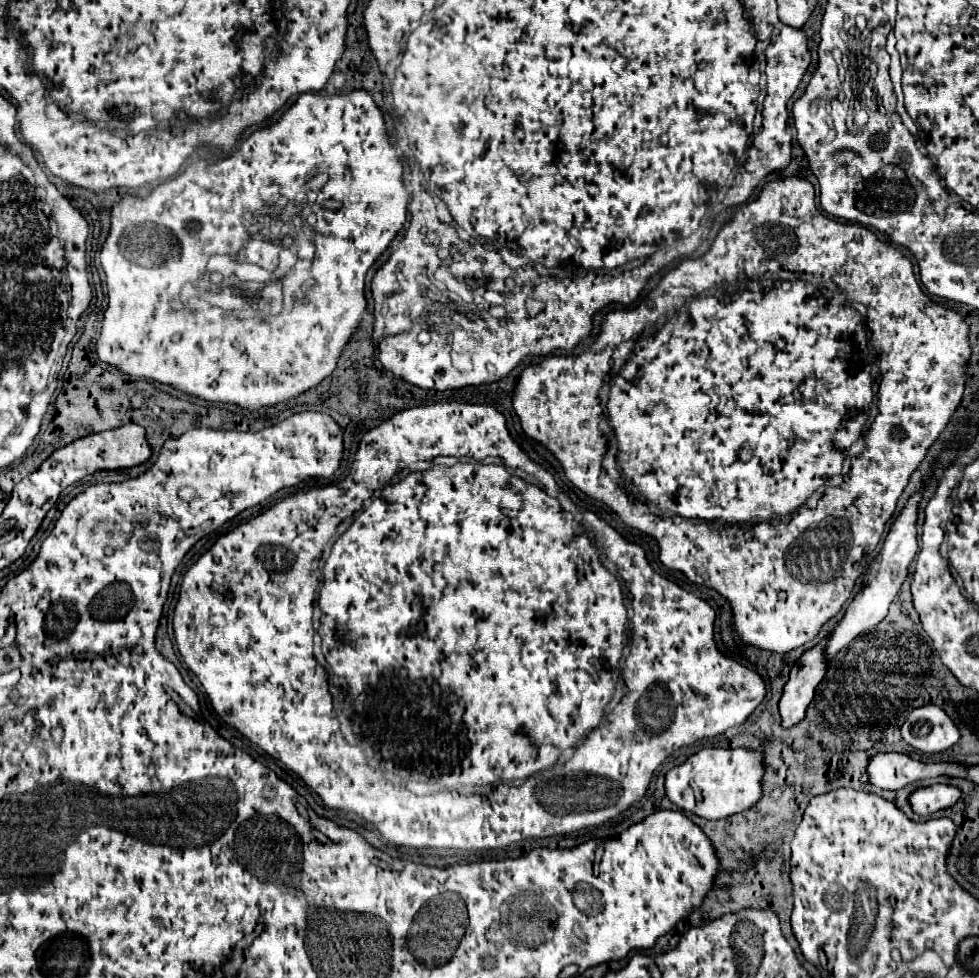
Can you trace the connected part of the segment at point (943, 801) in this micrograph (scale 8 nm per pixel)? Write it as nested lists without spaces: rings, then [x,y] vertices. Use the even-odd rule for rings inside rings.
[[[932,784],[928,788],[920,788],[910,794],[912,810],[920,816],[934,814],[938,810],[954,806],[962,796],[962,790],[952,784]]]

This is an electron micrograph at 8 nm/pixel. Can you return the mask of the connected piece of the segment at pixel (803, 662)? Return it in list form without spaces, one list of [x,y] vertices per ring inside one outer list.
[[[824,636],[814,648],[806,650],[790,672],[790,680],[784,686],[784,694],[780,698],[780,716],[784,728],[790,728],[804,718],[816,686],[828,670],[828,660],[824,660],[824,646],[828,646],[828,636]]]

